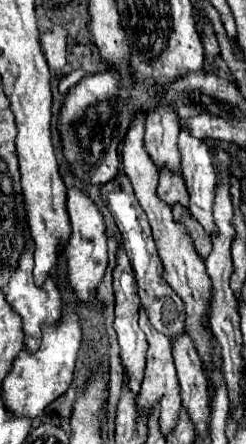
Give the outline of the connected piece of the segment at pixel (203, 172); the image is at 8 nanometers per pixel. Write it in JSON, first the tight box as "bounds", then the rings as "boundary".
{"bounds":[178,127,218,237],"boundary":[[[186,127],[180,129],[178,151],[182,155],[182,177],[186,181],[186,189],[190,193],[190,215],[204,227],[204,231],[212,237],[218,233],[214,225],[212,207],[214,207],[214,189],[216,189],[216,173],[212,167],[212,159],[208,147],[202,139],[190,135]]]}

